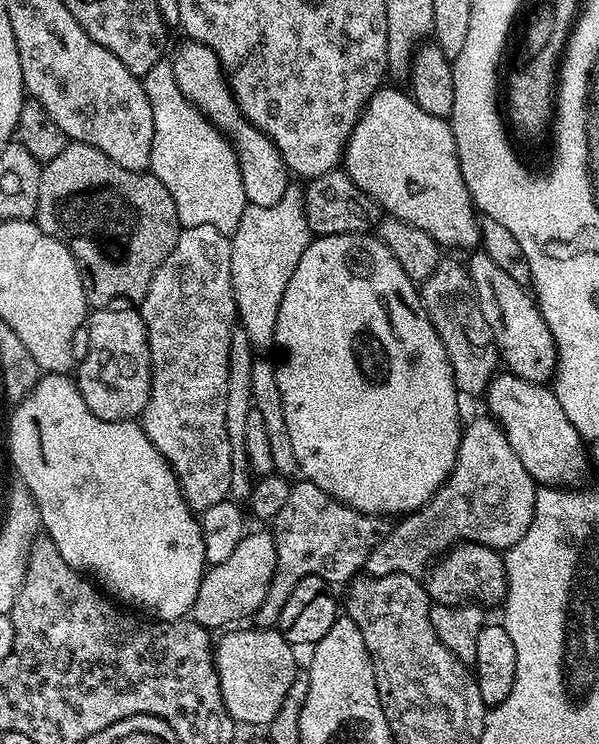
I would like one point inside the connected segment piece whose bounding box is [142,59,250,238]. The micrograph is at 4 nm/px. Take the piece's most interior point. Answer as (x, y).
(193, 160)

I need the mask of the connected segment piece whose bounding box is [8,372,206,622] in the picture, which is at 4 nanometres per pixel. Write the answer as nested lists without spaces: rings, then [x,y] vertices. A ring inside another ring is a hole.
[[[50,372],[41,375],[26,399],[19,401],[12,412],[12,421],[8,424],[8,452],[12,455],[12,464],[16,467],[19,483],[30,490],[34,502],[38,506],[40,522],[47,539],[58,546],[58,554],[66,558],[66,562],[75,572],[87,574],[105,593],[111,594],[117,601],[125,600],[128,604],[137,604],[140,608],[149,608],[151,615],[157,621],[183,620],[191,613],[198,595],[199,583],[202,582],[206,571],[206,561],[203,552],[203,536],[200,521],[188,507],[186,498],[176,481],[172,467],[162,458],[162,454],[146,438],[143,427],[135,419],[130,420],[103,420],[86,406],[86,398],[78,390],[75,379],[71,375]]]

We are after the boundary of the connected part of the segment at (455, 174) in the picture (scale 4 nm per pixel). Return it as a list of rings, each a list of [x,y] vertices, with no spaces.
[[[381,86],[368,100],[358,122],[344,147],[343,171],[389,216],[396,216],[418,230],[426,230],[441,249],[468,248],[480,243],[478,209],[472,203],[472,195],[462,178],[462,170],[456,153],[452,125],[445,117],[426,114],[422,106],[412,100],[407,91]]]

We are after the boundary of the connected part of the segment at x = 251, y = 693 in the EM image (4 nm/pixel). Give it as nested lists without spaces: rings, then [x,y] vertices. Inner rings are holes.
[[[246,626],[237,627],[237,632],[232,632],[234,630],[225,631],[223,633],[225,636],[221,640],[219,637],[214,644],[214,659],[216,673],[220,679],[222,702],[237,725],[260,724],[260,726],[267,726],[274,718],[274,714],[278,714],[278,706],[282,706],[282,698],[286,698],[286,690],[290,690],[290,682],[294,682],[294,678],[298,674],[298,668],[296,668],[297,649],[289,644],[288,639],[275,627],[242,627]]]

